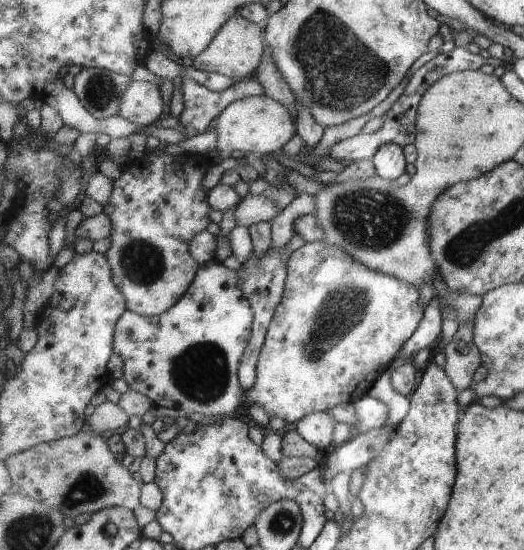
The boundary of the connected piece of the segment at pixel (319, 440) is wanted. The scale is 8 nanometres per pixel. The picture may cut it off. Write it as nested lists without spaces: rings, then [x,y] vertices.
[[[326,412],[304,417],[297,424],[297,433],[311,445],[319,449],[330,447],[337,422]]]

